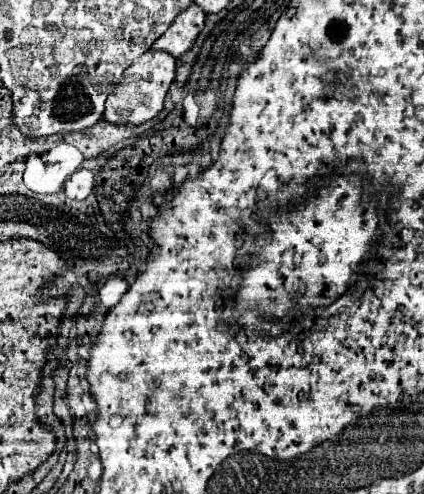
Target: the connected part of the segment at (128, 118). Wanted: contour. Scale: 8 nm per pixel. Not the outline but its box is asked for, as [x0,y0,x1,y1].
[103,53,175,125]

